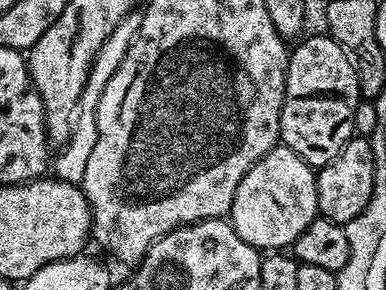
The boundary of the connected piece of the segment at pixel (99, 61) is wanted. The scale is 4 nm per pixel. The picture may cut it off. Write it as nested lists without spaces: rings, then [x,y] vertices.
[[[133,18],[119,22],[119,26],[115,26],[111,38],[107,38],[107,42],[103,42],[103,46],[97,51],[97,56],[93,59],[93,68],[89,71],[89,77],[83,86],[83,94],[77,103],[73,132],[69,135],[68,142],[58,151],[61,153],[58,156],[56,153],[51,160],[51,172],[56,179],[65,183],[80,185],[83,174],[87,174],[87,161],[95,150],[97,107],[99,106],[99,98],[103,94],[103,86],[107,86],[107,82],[115,74],[119,62],[123,62],[134,36],[137,35],[137,26],[138,21]]]

